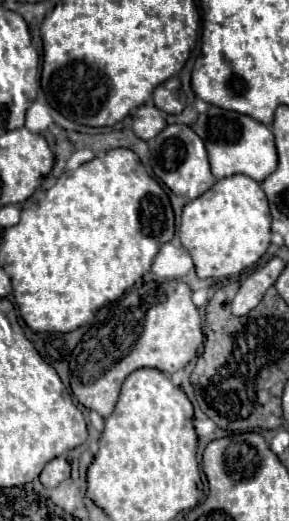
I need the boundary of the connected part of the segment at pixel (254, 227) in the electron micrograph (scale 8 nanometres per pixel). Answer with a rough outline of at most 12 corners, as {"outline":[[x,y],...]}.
{"outline":[[254,179],[214,183],[182,211],[198,277],[228,277],[270,245]]}

